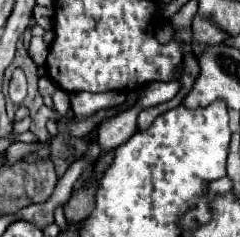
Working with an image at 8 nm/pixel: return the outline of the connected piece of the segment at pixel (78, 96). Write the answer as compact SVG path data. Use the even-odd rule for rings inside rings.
M111 91L111 93L71 93L71 105L77 117L89 117L93 113L97 113L99 109L109 109L109 107L117 107L125 101L123 93Z

